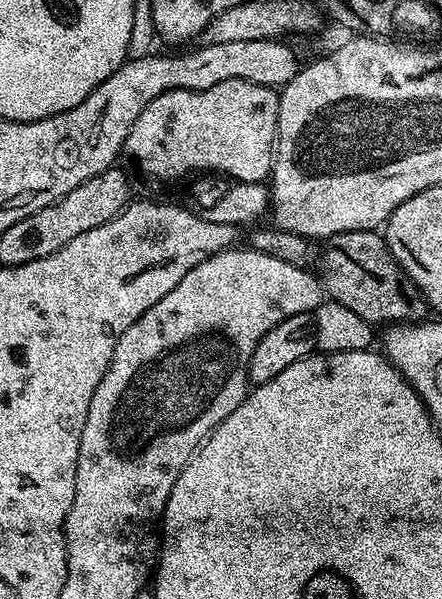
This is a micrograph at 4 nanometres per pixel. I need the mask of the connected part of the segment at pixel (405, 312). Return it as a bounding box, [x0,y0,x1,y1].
[317,231,425,326]

